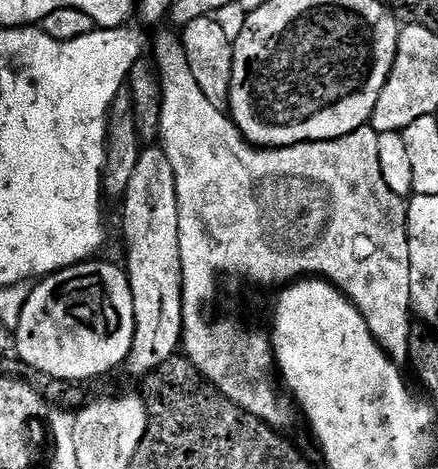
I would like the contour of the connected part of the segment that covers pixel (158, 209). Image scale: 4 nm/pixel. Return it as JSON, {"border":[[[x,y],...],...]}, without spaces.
{"border":[[[147,146],[140,151],[121,207],[123,207],[123,236],[127,239],[125,271],[133,294],[135,315],[133,346],[127,355],[125,368],[133,375],[139,376],[138,378],[146,378],[153,369],[161,366],[161,362],[165,362],[180,351],[183,339],[183,271],[177,222],[177,184],[173,178],[173,168],[169,166],[169,158],[165,158],[162,147]]]}

